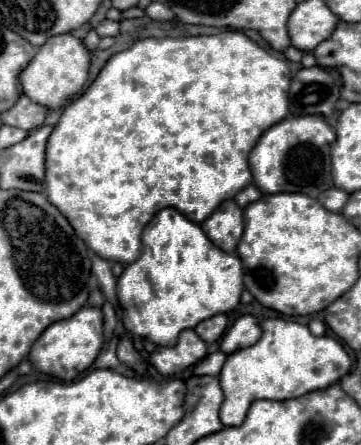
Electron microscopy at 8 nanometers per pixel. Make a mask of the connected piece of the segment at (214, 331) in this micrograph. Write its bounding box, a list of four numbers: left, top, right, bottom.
[195,314,227,344]

